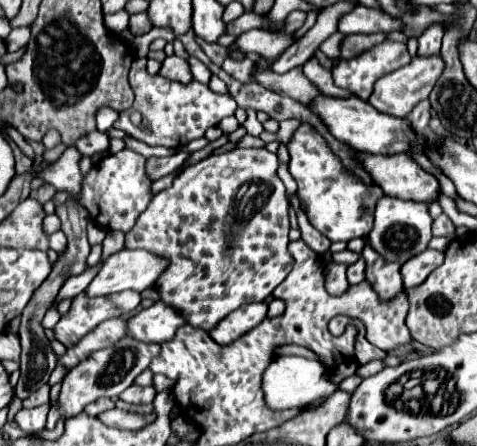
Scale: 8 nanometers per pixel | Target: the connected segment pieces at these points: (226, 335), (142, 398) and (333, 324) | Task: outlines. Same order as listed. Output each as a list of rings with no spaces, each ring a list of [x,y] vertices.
[[[250,303],[248,307],[240,307],[232,311],[232,315],[224,317],[220,325],[210,331],[210,337],[214,337],[218,345],[230,345],[248,329],[254,329],[258,323],[262,323],[266,319],[266,309],[266,303]]]
[[[130,385],[126,391],[120,393],[120,399],[126,403],[134,403],[134,405],[142,405],[142,403],[152,403],[156,397],[156,391],[152,387],[138,387],[138,385]]]
[[[334,317],[334,319],[330,321],[330,333],[332,333],[332,335],[344,333],[344,327],[346,327],[348,323],[354,323],[354,325],[358,327],[358,321],[356,321],[356,319],[350,319],[350,317]]]

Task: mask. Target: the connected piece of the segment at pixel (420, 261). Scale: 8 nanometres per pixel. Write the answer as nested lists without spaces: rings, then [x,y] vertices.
[[[426,249],[420,255],[416,255],[410,261],[406,261],[402,265],[404,287],[410,289],[410,287],[418,287],[420,283],[424,283],[424,279],[432,273],[432,269],[436,269],[442,261],[444,261],[444,253],[430,251],[430,249]]]

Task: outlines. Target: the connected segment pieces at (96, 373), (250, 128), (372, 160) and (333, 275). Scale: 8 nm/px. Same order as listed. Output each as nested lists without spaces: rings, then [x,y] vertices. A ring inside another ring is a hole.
[[[132,337],[120,339],[120,343],[116,343],[114,347],[94,351],[88,359],[80,361],[64,379],[58,405],[48,412],[46,429],[54,429],[61,418],[67,419],[81,413],[88,403],[100,397],[116,397],[118,389],[126,389],[138,377],[138,371],[148,369],[150,361],[156,355],[160,355],[160,343],[144,343]]]
[[[248,111],[248,119],[246,119],[246,123],[244,123],[244,129],[246,129],[246,133],[252,135],[252,137],[260,137],[260,133],[264,131],[264,129],[262,129],[262,123],[256,119],[256,113],[252,113],[252,111]]]
[[[358,153],[356,159],[364,167],[364,171],[372,177],[372,183],[376,183],[384,195],[398,197],[398,199],[412,199],[412,201],[436,201],[440,187],[438,181],[424,171],[408,153],[396,153],[396,155],[372,155],[372,153]]]
[[[328,263],[326,265],[326,289],[332,295],[342,295],[348,289],[344,263]]]

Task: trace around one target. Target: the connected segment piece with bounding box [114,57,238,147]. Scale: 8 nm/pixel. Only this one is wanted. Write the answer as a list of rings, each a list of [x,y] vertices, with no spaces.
[[[136,57],[130,69],[130,85],[136,93],[132,107],[120,113],[114,127],[122,129],[130,137],[144,141],[148,145],[160,147],[180,147],[194,139],[204,137],[206,129],[216,127],[220,119],[234,115],[238,105],[230,95],[218,95],[210,87],[192,81],[190,85],[182,85],[176,81],[168,81],[160,75],[148,75],[146,57]]]

